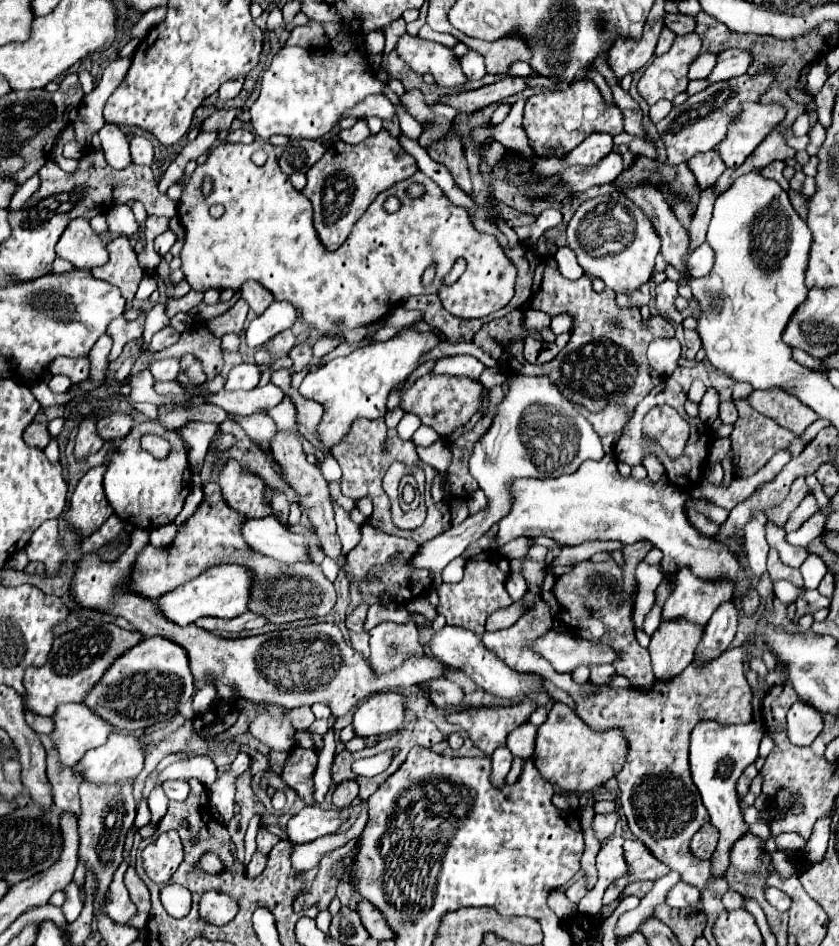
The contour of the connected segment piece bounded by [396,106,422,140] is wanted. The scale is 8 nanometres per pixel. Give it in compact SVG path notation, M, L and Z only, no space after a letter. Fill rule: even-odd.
M396 106L396 115L399 120L402 133L412 140L418 140L422 133L422 126L407 111L402 110L400 106Z

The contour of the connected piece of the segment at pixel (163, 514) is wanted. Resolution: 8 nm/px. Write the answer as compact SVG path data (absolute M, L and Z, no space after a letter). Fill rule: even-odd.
M144 421L144 423L138 423L122 439L120 447L110 455L110 461L104 473L104 491L106 491L108 503L112 505L114 513L122 521L132 523L138 529L150 531L150 529L168 525L176 519L176 515L182 511L184 499L190 493L190 479L192 479L192 471L190 471L190 465L186 465L186 451L178 433L164 429L162 425L154 421ZM146 433L154 433L170 441L172 451L164 461L154 459L148 451L140 447L140 437Z

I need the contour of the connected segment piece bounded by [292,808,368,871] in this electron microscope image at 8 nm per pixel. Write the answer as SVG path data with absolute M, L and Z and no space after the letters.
M363 808L360 812L356 823L342 835L336 835L336 833L330 833L330 835L324 835L324 837L318 837L316 841L312 843L306 843L306 845L294 845L294 853L292 853L292 863L298 871L310 871L314 867L318 867L322 855L326 851L332 851L332 849L338 849L338 847L344 847L348 841L352 839L358 839L366 827L366 821L368 821L367 808Z

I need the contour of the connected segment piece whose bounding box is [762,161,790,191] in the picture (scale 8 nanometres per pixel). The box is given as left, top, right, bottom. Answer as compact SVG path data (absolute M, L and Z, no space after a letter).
M774 161L774 163L770 163L766 169L762 169L762 177L768 177L768 179L778 181L778 185L782 185L782 189L790 191L790 185L788 185L788 181L784 179L782 169L784 169L784 161Z

